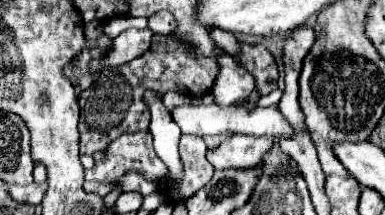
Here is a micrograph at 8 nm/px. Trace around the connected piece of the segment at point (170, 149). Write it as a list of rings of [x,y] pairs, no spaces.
[[[145,90],[143,94],[145,104],[149,106],[151,112],[151,124],[149,124],[149,132],[153,136],[153,146],[157,156],[167,164],[171,178],[173,178],[173,186],[179,182],[181,174],[183,174],[183,166],[179,160],[179,138],[181,138],[181,130],[177,128],[177,124],[173,122],[169,110],[163,106],[161,98],[157,92],[153,90]]]

